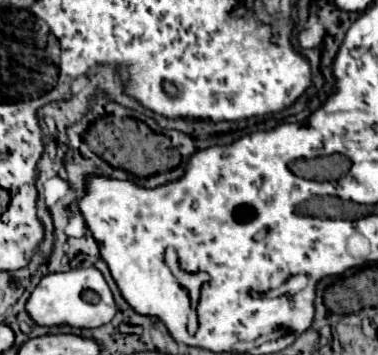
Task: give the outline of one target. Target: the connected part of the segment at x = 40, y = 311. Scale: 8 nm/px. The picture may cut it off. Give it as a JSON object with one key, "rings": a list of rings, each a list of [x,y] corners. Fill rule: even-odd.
{"rings":[[[81,267],[71,269],[67,273],[51,273],[41,279],[41,283],[35,287],[27,301],[27,311],[31,319],[39,325],[71,325],[71,327],[101,327],[103,323],[109,323],[117,311],[117,305],[113,303],[113,293],[103,277],[101,271],[95,271],[95,267]],[[83,291],[95,291],[99,295],[97,303],[87,303],[83,299]]]}

